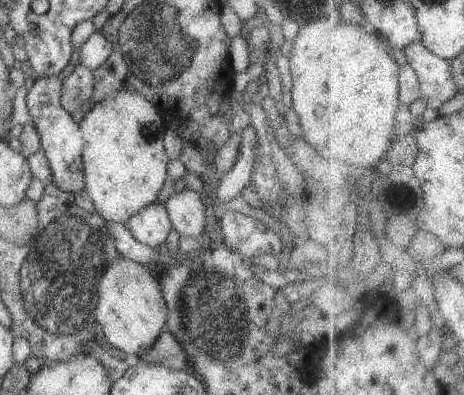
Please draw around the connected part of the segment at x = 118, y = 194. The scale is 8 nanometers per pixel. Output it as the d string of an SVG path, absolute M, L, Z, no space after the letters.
M121 90L102 102L92 104L85 111L84 118L78 124L83 138L81 152L84 190L94 207L95 213L106 222L126 224L134 213L151 205L164 185L166 164L169 158L163 149L163 135L167 123L161 111L151 105L137 92Z

